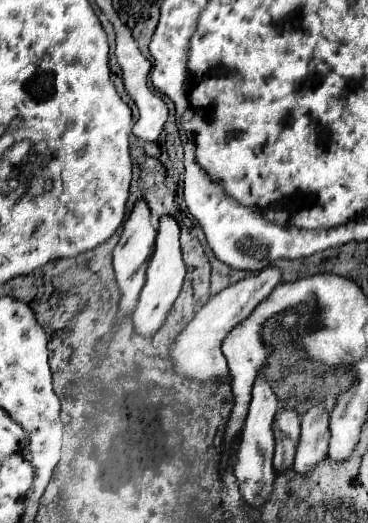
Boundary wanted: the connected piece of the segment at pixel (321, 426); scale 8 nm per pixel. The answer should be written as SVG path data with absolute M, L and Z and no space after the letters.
M314 403L302 417L300 445L294 461L294 471L300 475L308 475L316 469L316 465L326 457L330 441L328 429L328 411L324 403Z

